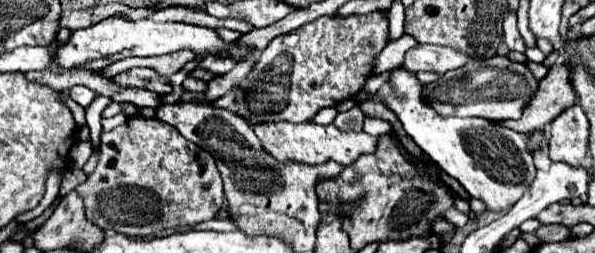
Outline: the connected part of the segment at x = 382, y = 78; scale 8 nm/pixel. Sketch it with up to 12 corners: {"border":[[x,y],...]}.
{"border":[[390,71],[372,75],[363,89],[374,95],[382,83],[389,79]]}

